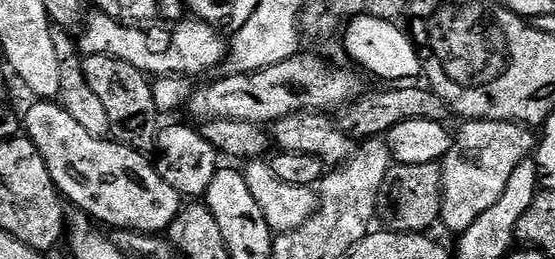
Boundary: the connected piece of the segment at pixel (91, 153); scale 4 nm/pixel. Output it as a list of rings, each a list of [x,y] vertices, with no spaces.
[[[33,101],[23,111],[24,134],[39,149],[43,161],[47,165],[47,173],[51,173],[51,181],[55,181],[58,191],[76,210],[85,212],[98,224],[106,223],[112,229],[123,231],[140,231],[143,235],[157,235],[168,232],[169,226],[183,206],[183,197],[163,177],[159,177],[156,166],[149,163],[142,152],[134,147],[125,146],[124,142],[112,143],[112,138],[91,137],[87,129],[82,129],[76,121],[61,108],[57,101]]]

